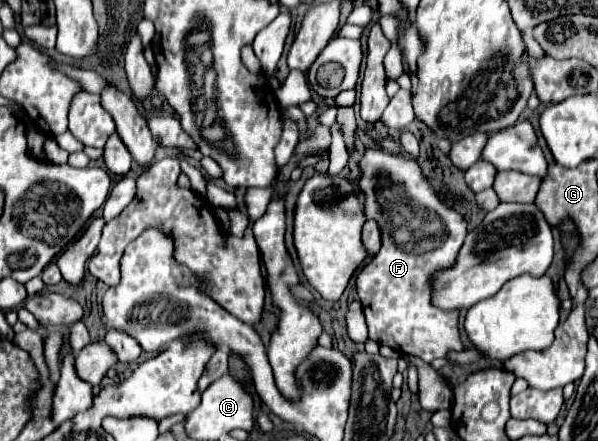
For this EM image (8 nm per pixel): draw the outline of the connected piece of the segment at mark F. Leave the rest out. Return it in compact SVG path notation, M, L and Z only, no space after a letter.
M366 148L358 166L358 188L364 196L364 218L376 220L382 234L380 252L368 260L368 264L360 270L356 278L358 296L368 324L368 340L386 344L398 354L420 356L424 362L432 362L434 358L446 358L448 350L462 350L458 334L458 312L444 312L430 304L430 286L426 278L430 278L434 270L450 266L454 262L468 232L466 218L454 208L450 208L438 192L434 192L432 184L428 182L416 160L388 154L382 148Z

